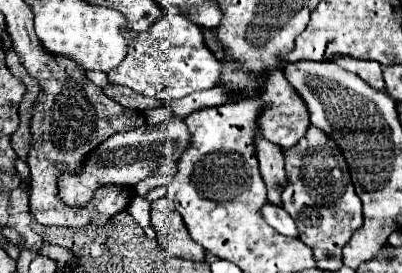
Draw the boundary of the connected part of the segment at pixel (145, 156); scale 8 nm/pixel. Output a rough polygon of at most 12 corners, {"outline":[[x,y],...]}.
{"outline":[[185,118],[107,138],[59,196],[83,206],[103,184],[135,186],[191,146]]}

